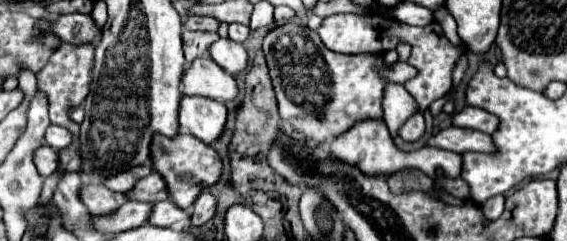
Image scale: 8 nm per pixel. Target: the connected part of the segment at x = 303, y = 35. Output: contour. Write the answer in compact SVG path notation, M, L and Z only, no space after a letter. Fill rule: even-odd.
M294 21L270 31L262 43L262 51L268 59L280 117L310 145L334 139L360 121L382 119L386 83L404 84L418 73L408 63L386 63L378 53L334 53L324 47L316 31Z

